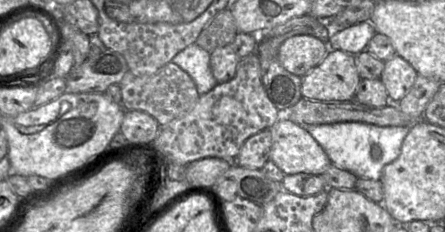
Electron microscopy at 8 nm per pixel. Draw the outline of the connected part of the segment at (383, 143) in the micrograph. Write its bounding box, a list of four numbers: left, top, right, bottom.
[300,122,410,180]

